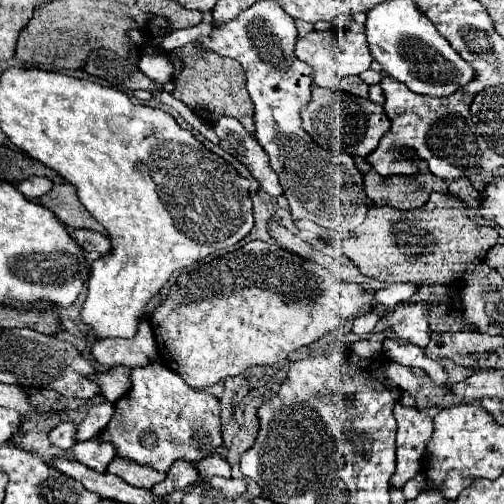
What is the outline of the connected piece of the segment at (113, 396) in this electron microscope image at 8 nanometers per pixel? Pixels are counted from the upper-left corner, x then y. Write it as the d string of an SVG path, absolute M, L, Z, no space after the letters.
M112 367L108 373L94 373L90 379L102 387L102 395L110 403L116 403L130 389L130 369L126 367Z

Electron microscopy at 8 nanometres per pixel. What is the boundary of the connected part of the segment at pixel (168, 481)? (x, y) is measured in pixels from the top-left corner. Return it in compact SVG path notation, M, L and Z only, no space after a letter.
M178 459L178 461L170 467L170 471L166 473L166 479L164 479L162 483L158 483L158 485L152 487L152 493L158 495L158 497L164 497L164 495L168 495L168 493L172 493L172 491L190 487L196 479L198 479L198 469L196 469L196 465L190 463L190 461L180 461L180 459Z

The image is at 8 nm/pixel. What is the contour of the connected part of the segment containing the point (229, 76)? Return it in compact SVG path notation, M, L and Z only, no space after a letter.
M192 43L184 49L170 51L170 61L174 65L174 97L186 103L200 119L204 119L210 125L216 125L220 117L228 115L238 119L244 129L254 135L254 105L246 91L246 77L242 71L242 65L234 59L220 57L212 51L196 51Z

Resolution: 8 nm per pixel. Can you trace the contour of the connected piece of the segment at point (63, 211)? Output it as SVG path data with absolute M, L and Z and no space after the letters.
M66 181L56 183L50 193L42 195L40 205L48 207L62 223L66 223L70 227L92 229L92 231L98 231L98 233L108 237L106 229L86 211L86 207L82 207L82 203L76 195L76 187L66 183Z

